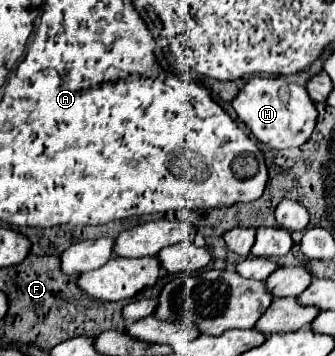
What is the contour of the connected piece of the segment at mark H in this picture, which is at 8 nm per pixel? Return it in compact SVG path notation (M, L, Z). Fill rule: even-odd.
M251 77L235 95L231 107L251 133L263 145L273 149L301 147L311 137L317 123L317 109L305 87L287 83L281 77Z

